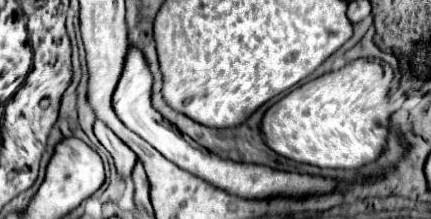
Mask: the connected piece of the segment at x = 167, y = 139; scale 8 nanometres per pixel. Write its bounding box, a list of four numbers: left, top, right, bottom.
[113,48,361,198]

